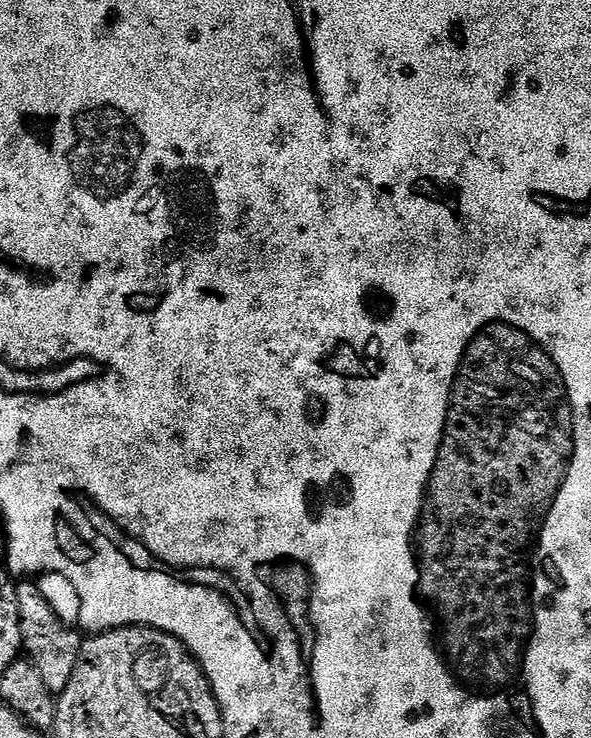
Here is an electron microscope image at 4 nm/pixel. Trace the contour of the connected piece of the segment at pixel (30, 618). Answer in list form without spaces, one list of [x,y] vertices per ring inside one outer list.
[[[22,582],[16,584],[16,601],[24,643],[23,651],[27,659],[31,660],[38,670],[38,674],[42,674],[42,682],[46,682],[46,686],[53,694],[59,694],[66,690],[74,674],[74,666],[80,657],[82,636],[75,627],[74,629],[67,628],[60,621],[60,616],[52,609],[51,602],[32,585],[32,582],[24,583],[28,584],[22,584]]]

